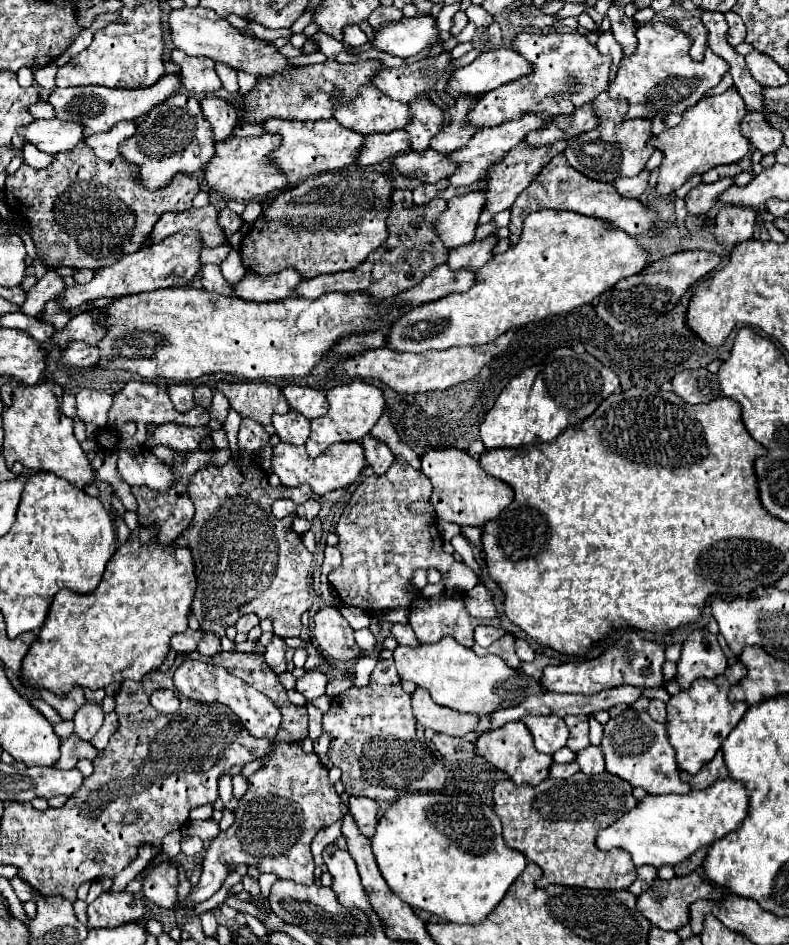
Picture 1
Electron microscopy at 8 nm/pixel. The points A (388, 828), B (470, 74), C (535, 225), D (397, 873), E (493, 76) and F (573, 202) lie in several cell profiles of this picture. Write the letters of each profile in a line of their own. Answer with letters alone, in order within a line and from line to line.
A D
B E
C
F

